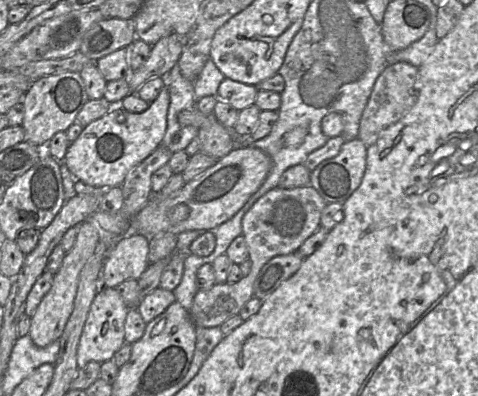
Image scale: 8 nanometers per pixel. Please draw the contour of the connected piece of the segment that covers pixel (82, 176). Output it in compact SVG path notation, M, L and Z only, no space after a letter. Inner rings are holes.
M164 86L158 97L142 113L132 113L119 106L84 127L79 137L69 144L64 165L77 180L100 191L121 187L126 175L147 158L164 138L170 105L168 89Z

